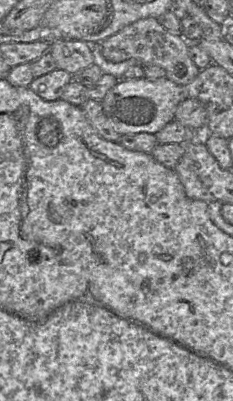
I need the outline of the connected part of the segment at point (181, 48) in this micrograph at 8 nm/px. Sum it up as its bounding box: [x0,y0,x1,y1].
[99,18,200,87]

